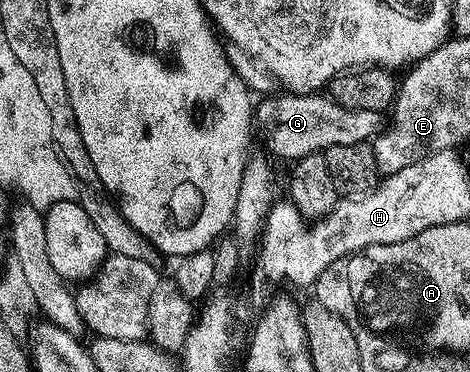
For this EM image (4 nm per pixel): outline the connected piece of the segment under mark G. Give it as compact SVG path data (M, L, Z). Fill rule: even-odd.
M270 94L256 104L256 128L266 135L266 144L282 160L293 162L310 152L332 146L352 146L373 141L383 131L383 113L340 106L326 94Z

